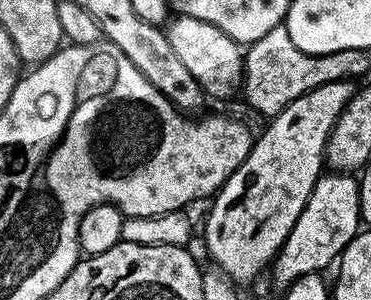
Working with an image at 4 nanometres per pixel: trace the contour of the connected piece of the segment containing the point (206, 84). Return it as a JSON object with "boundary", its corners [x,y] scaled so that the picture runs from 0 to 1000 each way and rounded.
{"boundary":[[[472,53],[466,67],[469,83],[450,80],[442,107],[453,143],[464,143],[464,170],[474,170],[485,210],[507,223],[507,250],[518,250],[528,277],[539,277],[547,313],[563,327],[566,320],[588,330],[628,327],[658,270],[655,153],[628,137],[615,117],[604,117],[593,90],[550,63]]]}

